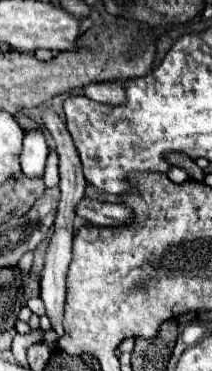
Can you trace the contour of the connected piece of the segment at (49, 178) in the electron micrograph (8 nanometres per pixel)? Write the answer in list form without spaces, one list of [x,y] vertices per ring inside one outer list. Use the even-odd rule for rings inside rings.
[[[53,151],[53,158],[47,158],[46,168],[44,171],[44,183],[47,188],[57,187],[59,185],[59,159],[56,151]]]

